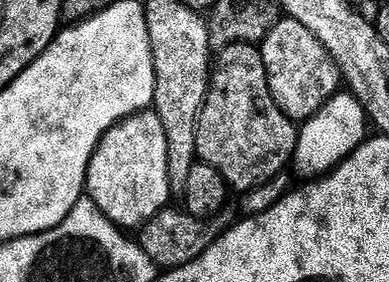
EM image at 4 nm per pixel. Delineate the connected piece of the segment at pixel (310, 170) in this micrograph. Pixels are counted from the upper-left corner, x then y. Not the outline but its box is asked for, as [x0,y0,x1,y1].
[294,90,370,178]

